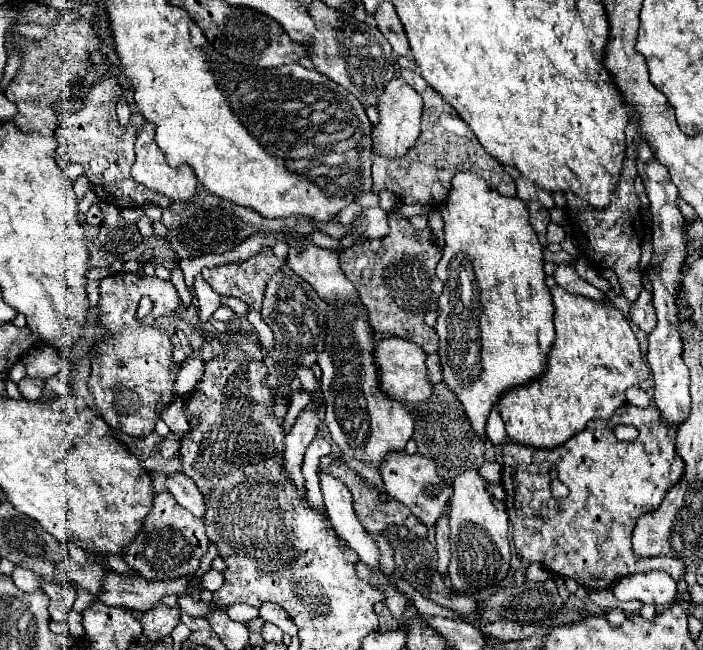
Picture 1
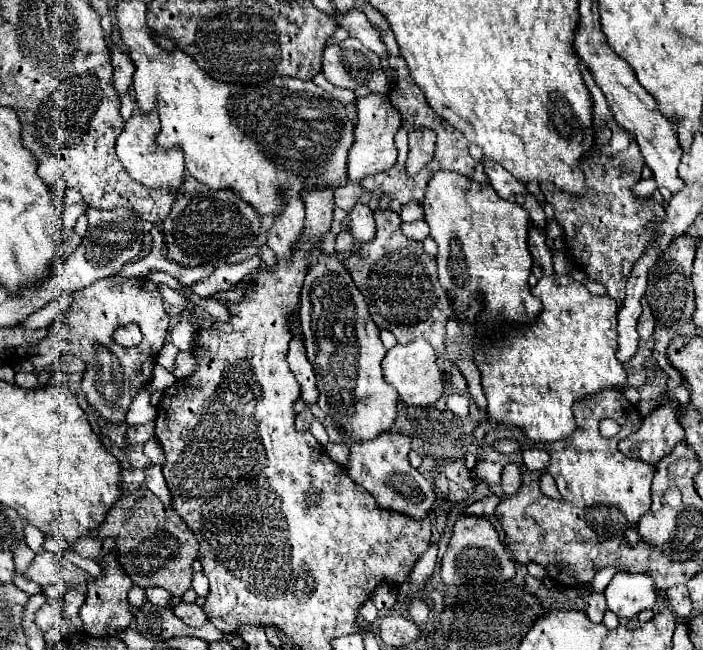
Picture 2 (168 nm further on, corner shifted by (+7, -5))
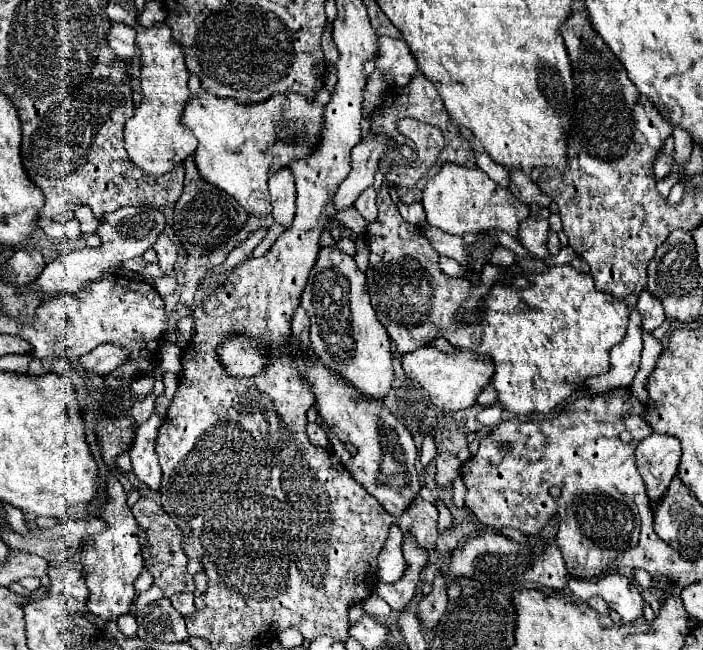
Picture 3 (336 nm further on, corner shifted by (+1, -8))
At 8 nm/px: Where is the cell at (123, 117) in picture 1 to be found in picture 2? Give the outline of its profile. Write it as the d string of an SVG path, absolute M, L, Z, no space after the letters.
M112 49L112 65L114 65L114 87L118 97L124 97L130 87L132 87L132 75L134 75L134 65L128 57L128 53L120 51L120 49Z

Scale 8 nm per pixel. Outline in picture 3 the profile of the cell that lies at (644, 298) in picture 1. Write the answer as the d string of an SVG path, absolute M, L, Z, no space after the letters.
M644 290L640 296L638 296L638 304L636 304L640 316L642 316L642 326L646 332L652 332L654 328L658 328L666 316L664 316L664 306L662 302L650 294L648 290Z

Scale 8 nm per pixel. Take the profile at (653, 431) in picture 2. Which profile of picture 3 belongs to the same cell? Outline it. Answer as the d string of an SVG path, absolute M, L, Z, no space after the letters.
M650 434L636 448L636 464L646 484L646 494L652 504L660 504L680 462L680 440L660 434Z

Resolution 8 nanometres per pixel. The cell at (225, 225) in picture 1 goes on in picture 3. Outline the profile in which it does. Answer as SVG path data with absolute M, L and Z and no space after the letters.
M188 156L184 160L184 168L186 168L186 178L184 178L184 192L176 202L174 208L174 232L178 236L178 240L182 242L182 248L198 258L204 256L212 250L216 250L218 246L224 246L232 236L236 236L240 232L240 228L244 226L244 222L248 220L248 212L234 200L230 198L224 190L212 186L210 182L206 182L196 164L194 164L194 156Z

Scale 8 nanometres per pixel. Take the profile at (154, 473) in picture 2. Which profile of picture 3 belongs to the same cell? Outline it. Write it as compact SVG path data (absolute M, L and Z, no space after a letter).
M154 412L142 426L136 428L134 444L130 448L132 470L134 470L136 478L140 482L144 482L150 490L158 490L160 478L162 478L162 470L160 470L160 464L156 460L156 452L154 452L160 424L162 424L162 420Z

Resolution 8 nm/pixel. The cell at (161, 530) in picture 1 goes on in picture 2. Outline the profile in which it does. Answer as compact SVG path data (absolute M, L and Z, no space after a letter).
M140 487L140 489L132 491L130 495L122 497L110 509L110 513L108 513L104 525L98 529L98 533L92 533L92 537L82 537L80 541L76 541L72 545L72 549L78 555L88 557L88 559L96 559L96 561L104 559L106 553L112 553L118 559L124 573L132 579L134 585L138 585L138 587L162 587L176 597L182 597L184 591L190 589L192 573L194 573L192 563L198 557L198 541L196 541L192 529L186 525L186 521L172 507L164 509L162 501L146 487Z

